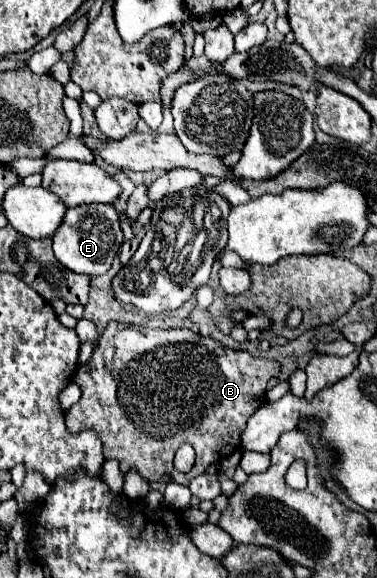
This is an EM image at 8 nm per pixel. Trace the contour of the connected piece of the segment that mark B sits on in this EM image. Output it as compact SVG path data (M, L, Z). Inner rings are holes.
M113 321L101 333L91 361L79 365L73 377L73 381L81 385L83 397L65 413L65 421L69 431L93 429L103 441L105 459L119 459L123 473L135 465L147 481L163 481L163 475L169 475L171 481L189 485L189 481L201 475L211 463L219 463L239 449L239 435L243 433L247 419L267 403L267 381L279 373L281 363L253 357L249 351L223 347L213 337L203 337L191 329L163 331ZM183 443L191 443L197 453L189 473L179 473L173 467L175 451Z

